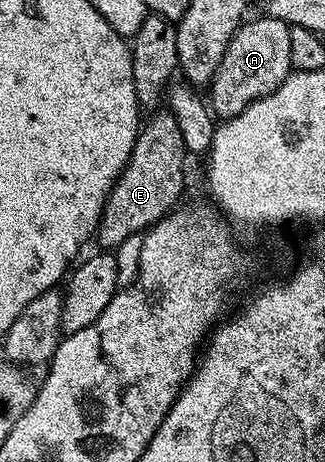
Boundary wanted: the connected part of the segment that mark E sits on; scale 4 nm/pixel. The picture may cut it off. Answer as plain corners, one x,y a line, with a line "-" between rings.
163,112
159,118
150,118
147,122
145,119
132,156
116,180
98,221
96,242
102,245
99,247
103,251
113,251
124,244
124,240
141,235
179,205
178,197
186,186
186,158
188,151
173,114

